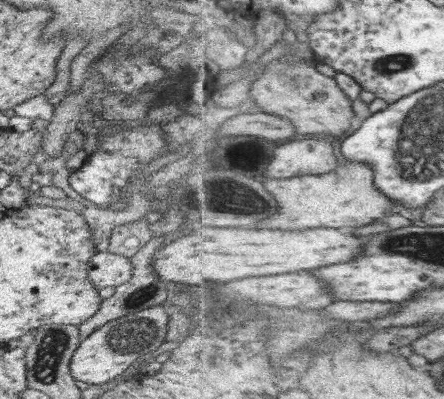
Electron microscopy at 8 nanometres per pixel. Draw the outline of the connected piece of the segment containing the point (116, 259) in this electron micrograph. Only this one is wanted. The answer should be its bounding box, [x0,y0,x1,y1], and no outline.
[87,253,133,289]

